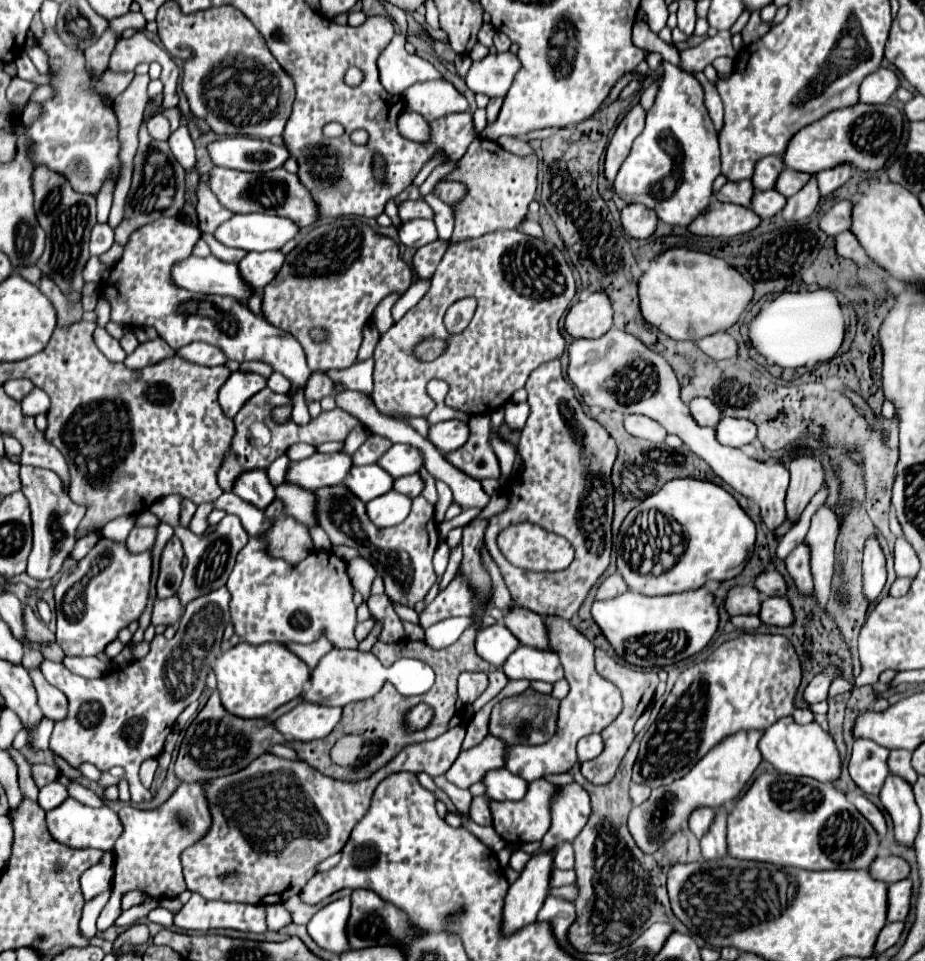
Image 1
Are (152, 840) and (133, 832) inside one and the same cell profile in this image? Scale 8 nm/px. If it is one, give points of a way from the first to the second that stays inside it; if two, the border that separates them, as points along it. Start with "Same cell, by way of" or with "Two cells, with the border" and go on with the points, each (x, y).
Same cell, by way of (146, 831)

